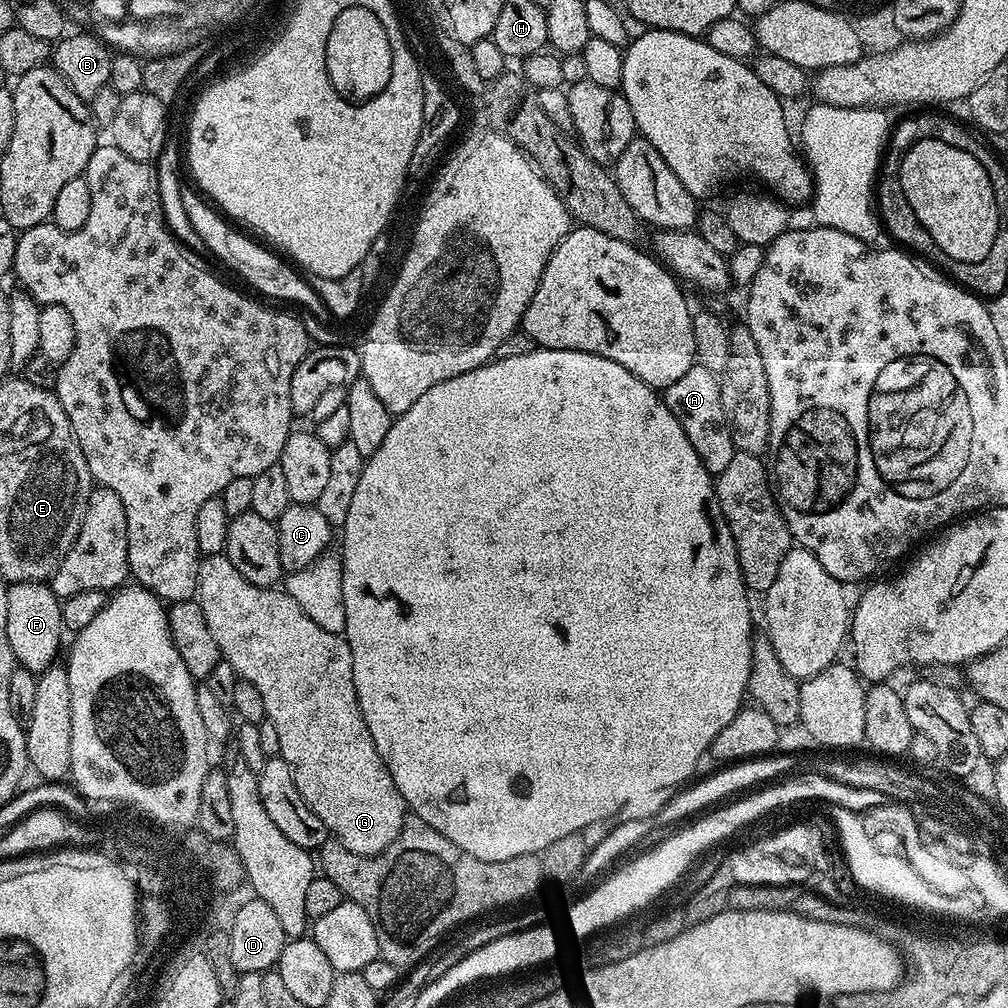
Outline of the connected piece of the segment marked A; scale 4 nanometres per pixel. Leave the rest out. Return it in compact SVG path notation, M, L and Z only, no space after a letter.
M697 362L692 365L678 382L674 382L662 392L664 404L678 418L682 430L686 430L686 438L690 438L690 446L702 458L702 466L713 478L726 470L730 458L737 452L732 435L726 424L726 414L722 414L722 398L720 397L720 377L717 373L706 370Z

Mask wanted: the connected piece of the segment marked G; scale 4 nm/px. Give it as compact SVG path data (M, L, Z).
M223 554L206 556L201 559L195 599L202 606L202 615L206 617L206 626L210 626L210 634L214 634L214 642L218 642L218 650L222 659L230 662L230 666L234 666L239 679L250 682L250 686L254 686L254 690L258 690L258 694L262 694L265 717L270 722L274 722L274 731L278 733L279 759L284 760L290 766L290 770L294 774L294 786L298 786L298 794L302 794L306 806L310 810L314 810L314 814L318 814L324 827L335 839L339 840L341 846L346 850L359 856L377 856L378 853L384 852L386 846L390 846L390 842L394 842L394 838L398 838L398 834L402 830L406 819L406 805L402 794L398 794L398 786L394 786L394 778L390 778L390 774L374 746L374 738L370 738L366 718L362 718L362 710L358 706L358 694L354 690L354 662L347 640L339 632L322 630L322 626L318 626L318 622L314 622L314 618L310 618L306 614L306 610L302 610L302 606L298 606L298 602L294 602L294 598L290 598L288 591L281 590L276 586L263 588L254 586L254 582L246 582L246 578L242 578L242 574L238 574L238 570L234 570L228 557Z

